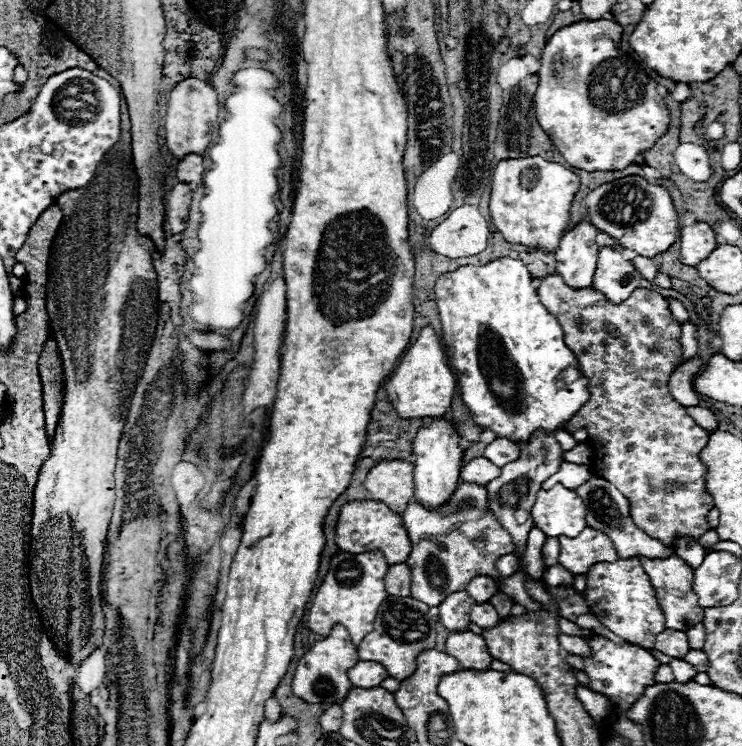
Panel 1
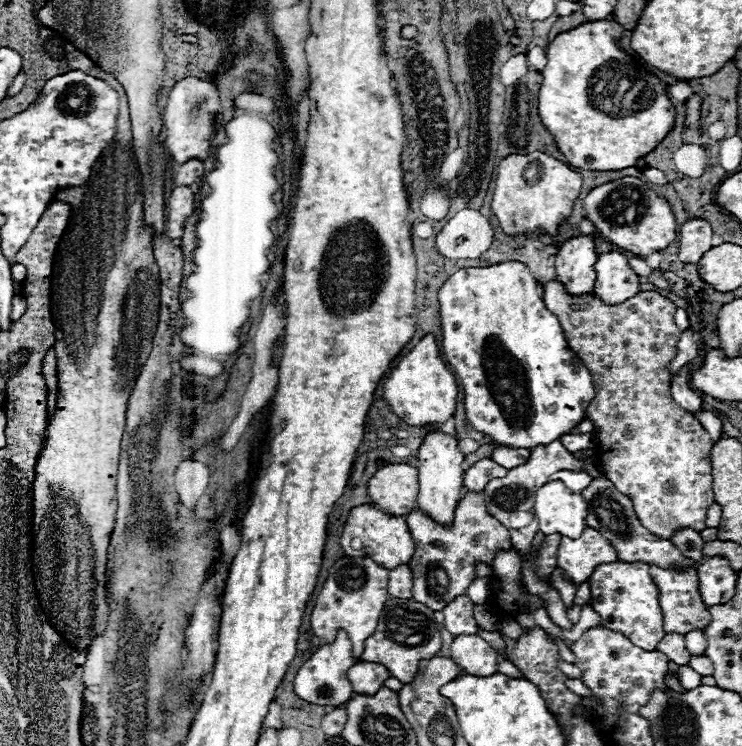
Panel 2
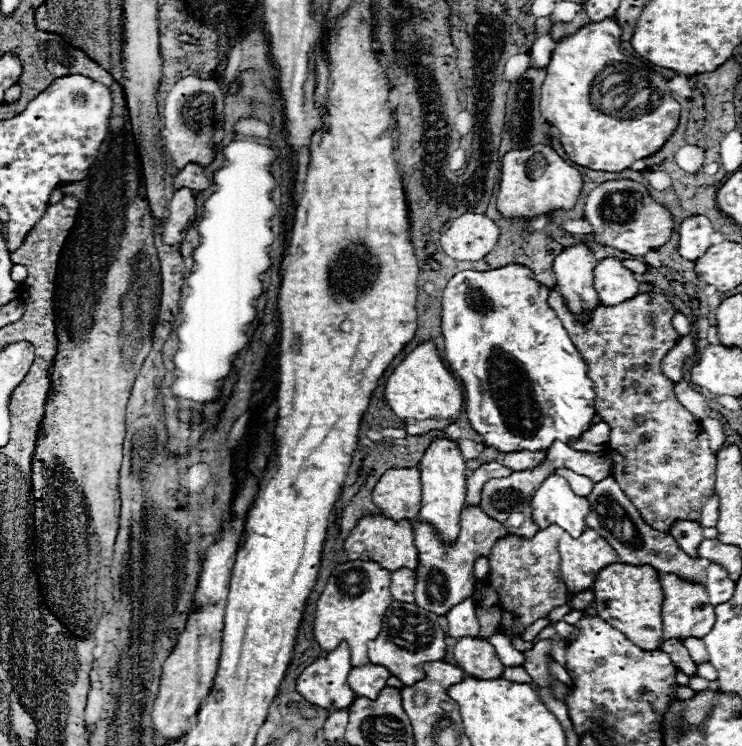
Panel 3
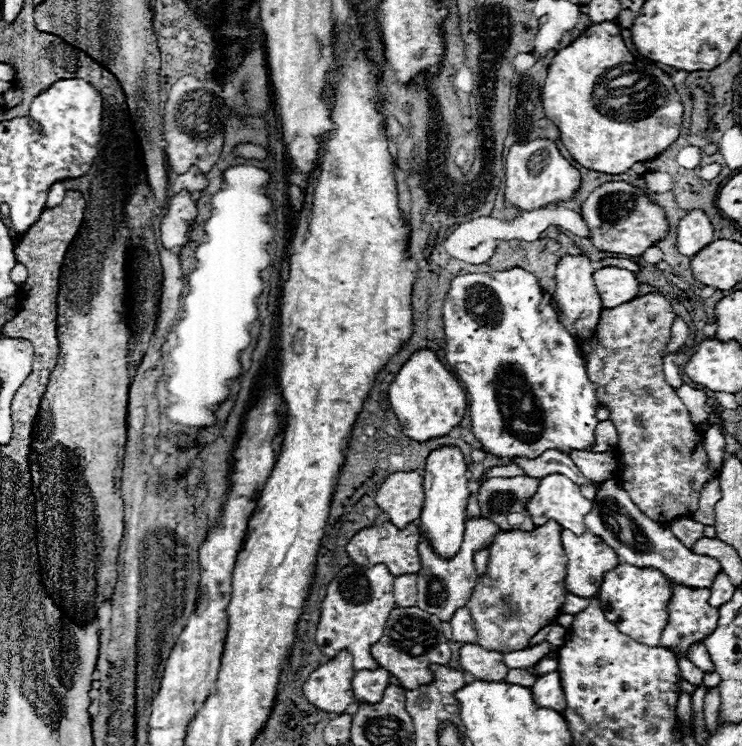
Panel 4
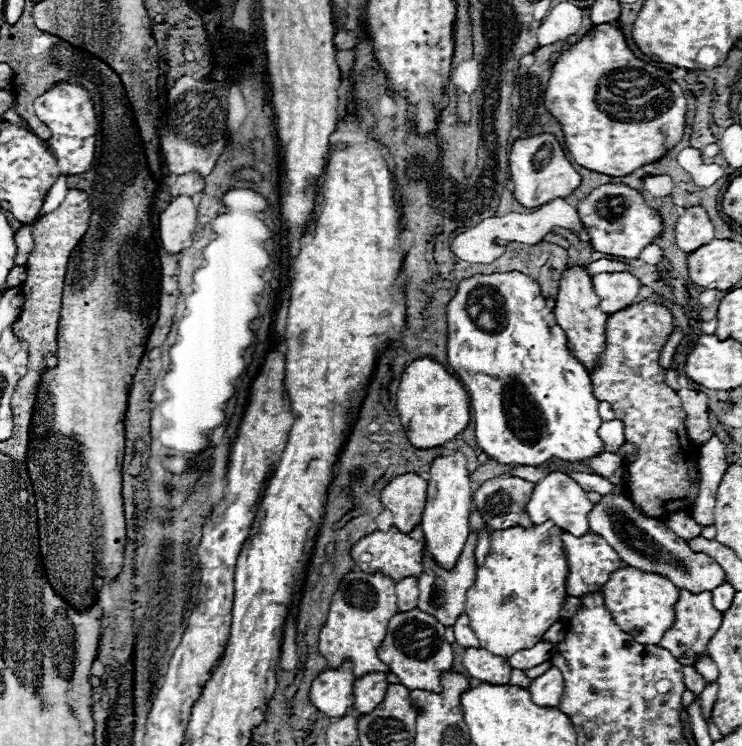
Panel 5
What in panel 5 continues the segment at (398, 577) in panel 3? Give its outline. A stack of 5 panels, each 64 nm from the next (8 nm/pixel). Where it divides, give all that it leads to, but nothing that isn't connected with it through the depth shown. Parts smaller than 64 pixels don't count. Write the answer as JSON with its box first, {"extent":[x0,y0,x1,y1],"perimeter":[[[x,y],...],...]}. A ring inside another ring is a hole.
{"extent":[396,576,418,610],"perimeter":[[[408,576],[400,582],[396,582],[396,596],[398,596],[398,608],[412,610],[418,604],[418,580],[414,576]]]}

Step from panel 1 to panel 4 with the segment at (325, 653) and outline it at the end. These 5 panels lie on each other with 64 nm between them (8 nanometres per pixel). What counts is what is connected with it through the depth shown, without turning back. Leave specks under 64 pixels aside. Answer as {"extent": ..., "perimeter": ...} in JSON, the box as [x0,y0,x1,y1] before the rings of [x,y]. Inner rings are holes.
{"extent":[302,650,356,714],"perimeter":[[[340,650],[332,660],[320,664],[304,682],[302,692],[316,708],[342,714],[356,698],[352,692],[352,656]]]}

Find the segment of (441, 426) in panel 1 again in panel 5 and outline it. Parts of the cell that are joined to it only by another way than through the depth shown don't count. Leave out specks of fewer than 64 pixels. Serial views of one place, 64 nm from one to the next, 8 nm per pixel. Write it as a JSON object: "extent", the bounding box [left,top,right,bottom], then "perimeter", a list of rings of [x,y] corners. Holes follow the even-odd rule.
{"extent":[420,452,472,568],"perimeter":[[[454,452],[450,456],[438,456],[434,458],[428,474],[430,476],[428,476],[428,488],[426,488],[426,506],[420,522],[426,538],[426,550],[432,554],[432,558],[440,566],[454,568],[466,544],[466,538],[470,534],[468,516],[472,508],[472,490],[470,490],[466,458],[462,452]]]}

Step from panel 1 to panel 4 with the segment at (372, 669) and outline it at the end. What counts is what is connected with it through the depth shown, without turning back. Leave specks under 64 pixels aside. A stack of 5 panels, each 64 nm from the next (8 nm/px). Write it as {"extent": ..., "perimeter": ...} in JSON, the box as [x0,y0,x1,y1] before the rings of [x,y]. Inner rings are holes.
{"extent":[352,668,390,702],"perimeter":[[[376,668],[376,670],[356,670],[352,676],[352,690],[354,690],[354,698],[358,702],[380,702],[382,694],[388,686],[388,678],[390,672],[386,672],[384,668]]]}

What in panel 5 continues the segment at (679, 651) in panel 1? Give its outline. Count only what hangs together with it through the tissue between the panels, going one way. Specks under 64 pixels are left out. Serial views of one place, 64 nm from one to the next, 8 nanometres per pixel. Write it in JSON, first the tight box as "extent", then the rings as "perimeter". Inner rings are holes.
{"extent":[682,666,706,694],"perimeter":[[[684,666],[682,672],[684,672],[684,684],[686,684],[686,688],[692,690],[694,694],[700,694],[704,690],[704,686],[706,686],[702,674],[694,666]]]}

